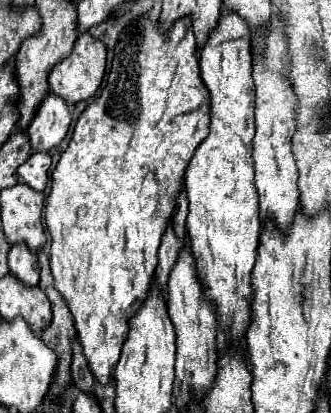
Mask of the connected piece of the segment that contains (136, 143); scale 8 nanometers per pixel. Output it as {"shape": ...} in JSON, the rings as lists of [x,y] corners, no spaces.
{"shape":[[[149,16],[133,18],[119,34],[113,64],[111,64],[111,70],[107,76],[107,84],[101,90],[101,96],[97,100],[93,100],[85,108],[85,112],[79,116],[79,122],[73,130],[69,148],[63,152],[63,156],[59,158],[59,162],[53,170],[51,194],[47,198],[47,208],[45,208],[45,226],[49,226],[49,234],[51,234],[51,272],[55,278],[55,288],[61,292],[61,296],[65,298],[65,302],[69,304],[69,310],[73,314],[77,336],[81,340],[83,354],[89,362],[89,368],[97,376],[97,380],[101,380],[101,384],[107,384],[111,380],[113,366],[117,364],[121,346],[129,332],[127,330],[129,318],[137,312],[137,306],[141,306],[141,302],[145,302],[145,294],[149,290],[149,282],[151,282],[151,278],[155,274],[155,266],[157,266],[157,248],[159,248],[161,236],[167,228],[167,222],[175,210],[175,200],[177,200],[177,194],[183,184],[185,168],[187,168],[189,160],[193,158],[193,152],[199,146],[199,142],[209,134],[209,106],[211,106],[211,96],[209,96],[209,90],[207,90],[205,82],[201,80],[201,72],[199,72],[199,54],[197,54],[197,40],[193,34],[193,20],[189,16],[187,18],[183,16],[183,18],[175,20],[171,24],[171,28],[163,28],[159,20],[151,22]]]}

